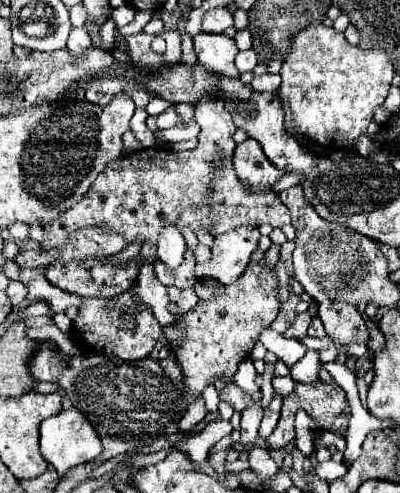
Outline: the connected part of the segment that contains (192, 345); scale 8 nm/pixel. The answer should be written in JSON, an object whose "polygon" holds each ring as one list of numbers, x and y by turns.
{"polygon":[[254,262,248,264,244,274,236,282,224,286,224,294,204,300,202,308,186,314,176,314,176,320,164,328,164,336,182,370,186,394,200,396,202,390,218,378,224,378,226,384,234,382,238,364,250,358,260,332,268,328,278,316,278,288,280,284,276,280,274,266]]}

